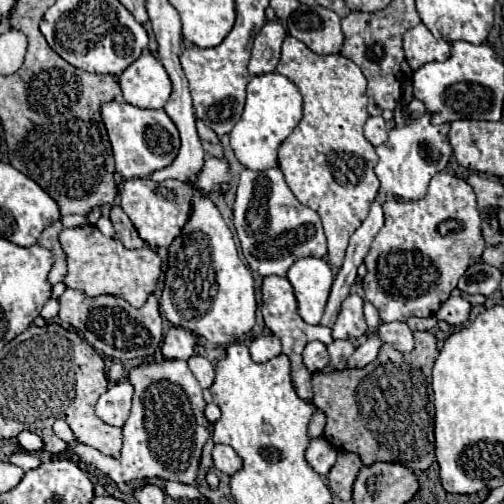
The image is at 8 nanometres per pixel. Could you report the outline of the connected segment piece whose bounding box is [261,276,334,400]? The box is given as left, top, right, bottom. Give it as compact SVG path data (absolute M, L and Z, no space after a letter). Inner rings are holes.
M269 276L263 278L263 320L265 326L281 340L283 344L283 352L291 362L291 378L293 378L293 386L299 398L303 400L311 400L313 398L313 390L311 390L311 372L305 370L305 366L301 366L301 352L305 348L307 342L311 340L321 340L326 346L330 345L334 339L332 337L332 330L325 328L325 326L309 326L303 322L303 318L297 314L297 306L295 306L295 294L293 294L293 286L289 284L287 278L277 278L277 276Z

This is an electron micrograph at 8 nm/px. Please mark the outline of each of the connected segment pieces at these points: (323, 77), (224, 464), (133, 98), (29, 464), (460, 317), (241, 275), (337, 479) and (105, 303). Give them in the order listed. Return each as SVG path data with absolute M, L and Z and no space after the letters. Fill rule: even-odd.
M287 36L283 42L283 52L281 52L281 62L277 66L277 72L289 78L301 92L303 96L303 120L295 126L293 134L281 144L279 148L279 168L285 174L285 180L295 194L295 198L313 208L317 214L321 214L329 252L327 260L335 268L341 266L347 244L351 234L361 226L361 222L369 214L371 202L375 202L377 192L379 192L379 180L373 172L377 166L377 154L375 148L369 146L369 140L363 136L363 124L369 118L367 112L367 80L363 72L359 70L357 64L353 64L349 58L341 54L329 54L329 56L319 56L313 54L303 42L299 42L293 36Z
M215 444L213 462L215 462L217 470L221 470L227 476L233 476L235 472L239 472L243 468L243 462L237 456L237 452L231 446L225 446L225 444Z
M151 52L141 54L133 66L119 76L125 102L139 108L163 108L171 96L171 80Z
M17 452L9 458L9 462L23 468L23 470L33 470L33 468L41 466L41 458L35 454L29 454L29 452Z
M451 296L441 304L435 316L437 320L447 322L449 326L465 326L465 322L469 320L469 314L471 314L471 304L461 296Z
M203 190L199 192L201 196L191 198L191 214L189 214L187 224L183 226L181 234L173 240L173 244L169 246L169 260L167 260L161 306L163 306L167 320L173 326L187 328L215 346L227 346L231 340L251 332L251 328L255 326L255 310L257 310L255 282L253 282L251 270L245 266L245 262L241 260L237 252L233 234L229 226L225 224L221 212L217 210L217 206L213 204L207 192Z
M339 452L335 466L327 474L327 484L341 500L351 500L353 482L357 478L357 472L361 470L361 466L363 466L363 462L357 458L357 454Z
M67 288L65 294L59 298L61 310L59 318L69 322L75 330L83 332L87 342L101 354L113 360L131 360L131 358L145 358L153 356L163 340L161 328L161 314L159 314L159 300L153 292L141 308L133 308L127 300L111 294L101 296L87 296L83 290Z

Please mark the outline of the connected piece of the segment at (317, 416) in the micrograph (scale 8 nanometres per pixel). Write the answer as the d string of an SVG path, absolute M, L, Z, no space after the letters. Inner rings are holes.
M317 408L311 416L311 422L309 422L309 438L323 436L323 426L325 426L325 412Z

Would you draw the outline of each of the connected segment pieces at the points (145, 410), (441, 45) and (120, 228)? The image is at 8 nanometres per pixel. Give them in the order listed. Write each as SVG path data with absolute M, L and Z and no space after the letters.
M165 360L165 362L141 364L135 370L133 368L129 370L127 380L131 386L135 386L135 392L133 392L133 408L131 408L131 414L129 414L125 428L123 428L125 430L125 444L123 444L121 456L117 460L109 458L109 456L97 456L97 450L75 440L75 434L61 420L57 420L53 424L55 434L69 444L69 450L79 460L95 466L97 470L107 474L117 484L127 482L127 480L143 480L143 478L161 478L161 480L177 480L181 484L193 484L197 478L197 472L199 472L203 446L211 434L209 434L209 422L203 414L205 400L201 394L201 386L199 386L197 378L193 378L193 372L189 370L187 362L185 360Z
M419 24L405 32L403 50L411 70L417 70L433 60L447 60L451 56L451 44L445 40L437 40L425 24Z
M115 206L111 208L111 214L109 214L113 226L115 226L115 232L119 236L119 240L123 242L125 248L143 248L145 242L141 242L135 226L131 224L131 220L127 218L127 214L121 210L121 206Z

